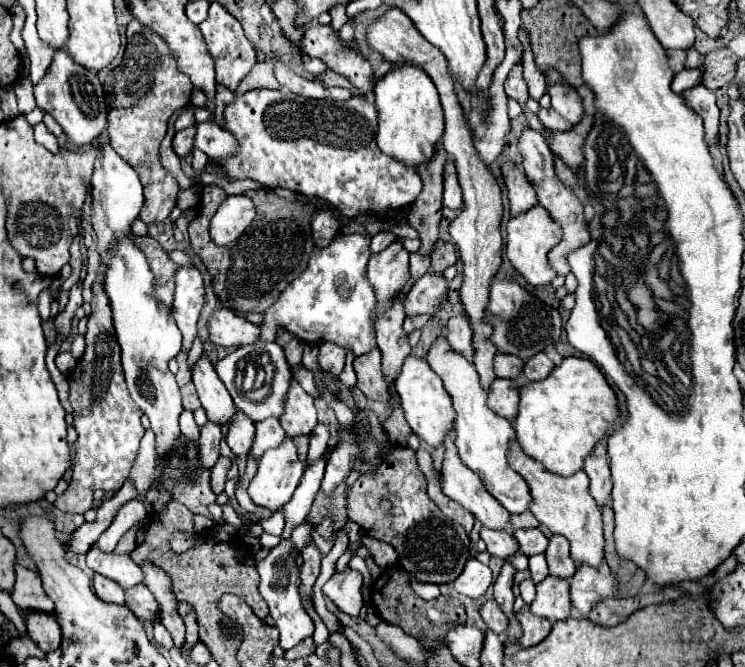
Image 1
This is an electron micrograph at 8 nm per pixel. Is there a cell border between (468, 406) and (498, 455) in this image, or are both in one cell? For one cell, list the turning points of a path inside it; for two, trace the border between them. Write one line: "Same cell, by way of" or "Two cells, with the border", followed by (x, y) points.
Same cell, by way of (487, 454)

